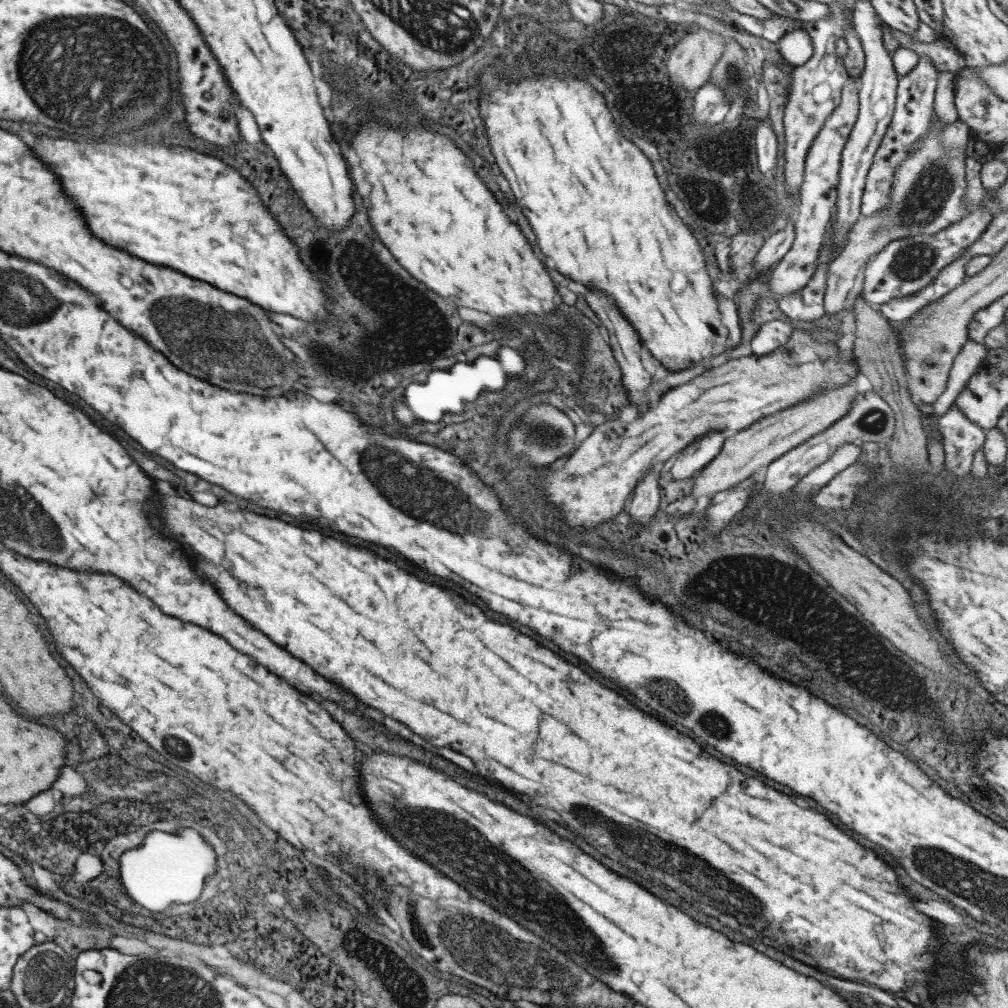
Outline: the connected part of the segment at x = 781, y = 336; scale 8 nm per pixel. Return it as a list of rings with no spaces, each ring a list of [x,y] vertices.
[[[773,320],[773,322],[763,324],[759,328],[759,332],[751,338],[753,356],[769,356],[771,352],[775,352],[783,344],[787,344],[791,334],[793,334],[793,330],[791,330],[789,322]]]

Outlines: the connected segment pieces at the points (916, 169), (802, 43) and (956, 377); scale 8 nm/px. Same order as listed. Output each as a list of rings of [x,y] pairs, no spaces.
[[[931,116],[931,130],[927,134],[927,140],[921,148],[921,152],[915,152],[907,160],[899,164],[893,176],[893,188],[891,188],[891,204],[885,212],[875,214],[871,218],[863,218],[863,222],[855,224],[849,232],[849,240],[845,248],[839,252],[837,258],[829,262],[827,272],[827,284],[825,284],[825,298],[823,308],[825,316],[835,316],[843,310],[843,304],[847,300],[847,292],[853,286],[853,280],[857,272],[861,272],[861,266],[865,258],[869,258],[873,252],[881,252],[891,240],[911,236],[911,234],[933,234],[949,226],[949,222],[959,222],[967,216],[967,210],[963,208],[963,194],[965,194],[965,168],[963,160],[965,156],[953,152],[945,154],[941,146],[937,146],[937,134],[943,130],[943,124],[935,122],[935,116]]]
[[[805,30],[787,32],[775,44],[777,44],[777,52],[793,68],[803,66],[813,56],[813,42],[811,42],[811,38],[809,38],[809,34]]]
[[[969,338],[965,342],[965,346],[959,350],[951,370],[949,370],[949,380],[947,380],[947,388],[943,392],[943,396],[937,398],[933,406],[933,414],[929,416],[935,416],[935,418],[941,418],[951,406],[953,406],[953,400],[957,398],[959,390],[963,390],[965,382],[973,376],[973,372],[977,370],[979,364],[985,364],[985,358],[989,354],[989,348],[985,346],[985,342],[977,342],[973,338]]]

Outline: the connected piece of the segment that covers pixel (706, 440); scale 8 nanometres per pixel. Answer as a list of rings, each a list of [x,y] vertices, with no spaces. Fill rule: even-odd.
[[[713,432],[713,434],[701,436],[693,444],[689,444],[673,460],[673,464],[669,468],[671,478],[673,480],[691,478],[695,470],[701,470],[703,466],[707,466],[715,458],[715,454],[719,454],[723,442],[725,442],[725,438],[721,436],[721,432]]]

